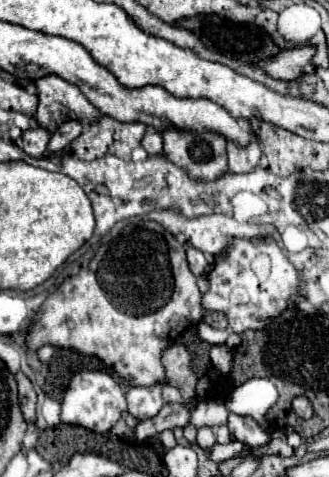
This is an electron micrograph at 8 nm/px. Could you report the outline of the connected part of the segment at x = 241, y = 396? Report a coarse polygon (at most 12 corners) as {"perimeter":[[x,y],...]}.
{"perimeter":[[268,379],[230,389],[226,407],[268,429],[264,415],[278,391]]}

